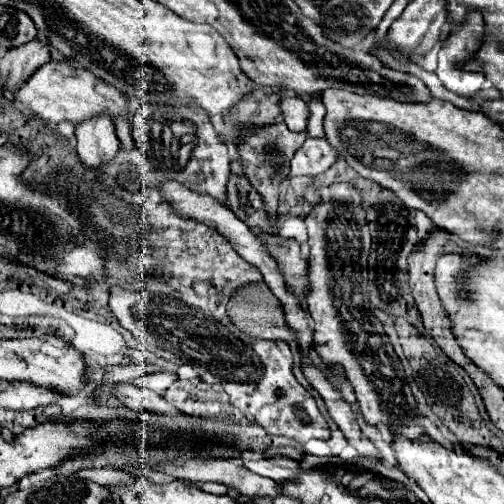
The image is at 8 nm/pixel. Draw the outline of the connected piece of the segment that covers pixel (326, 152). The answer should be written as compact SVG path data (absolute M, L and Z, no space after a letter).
M308 137L300 151L292 159L290 177L298 175L320 175L338 161L338 153L326 139Z

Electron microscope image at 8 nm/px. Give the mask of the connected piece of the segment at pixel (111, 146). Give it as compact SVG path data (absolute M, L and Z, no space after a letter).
M92 117L76 125L76 151L84 165L98 167L106 165L116 157L118 137L110 117Z

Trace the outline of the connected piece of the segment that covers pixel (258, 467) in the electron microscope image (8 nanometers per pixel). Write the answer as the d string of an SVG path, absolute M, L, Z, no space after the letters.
M240 451L240 459L252 473L268 477L276 481L276 485L284 485L284 481L296 481L298 461L292 461L288 457L266 459L254 451Z

